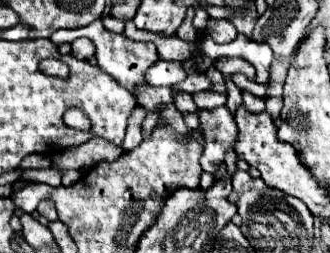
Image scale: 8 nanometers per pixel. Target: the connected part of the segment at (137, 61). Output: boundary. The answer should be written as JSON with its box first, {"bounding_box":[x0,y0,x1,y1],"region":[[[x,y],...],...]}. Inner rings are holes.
{"bounding_box":[49,19,159,89],"region":[[[101,19],[89,23],[87,27],[81,27],[81,29],[61,29],[61,31],[57,31],[57,33],[53,33],[53,37],[49,37],[49,39],[59,47],[61,43],[71,43],[71,41],[75,41],[77,37],[87,37],[87,39],[93,41],[97,65],[99,65],[103,71],[107,71],[111,77],[115,77],[117,83],[123,85],[125,89],[133,89],[135,85],[145,83],[143,73],[145,73],[155,61],[159,61],[159,55],[157,55],[153,43],[137,43],[137,41],[131,41],[131,39],[127,39],[127,37],[123,37],[123,35],[109,33],[109,31],[103,29]]]}

